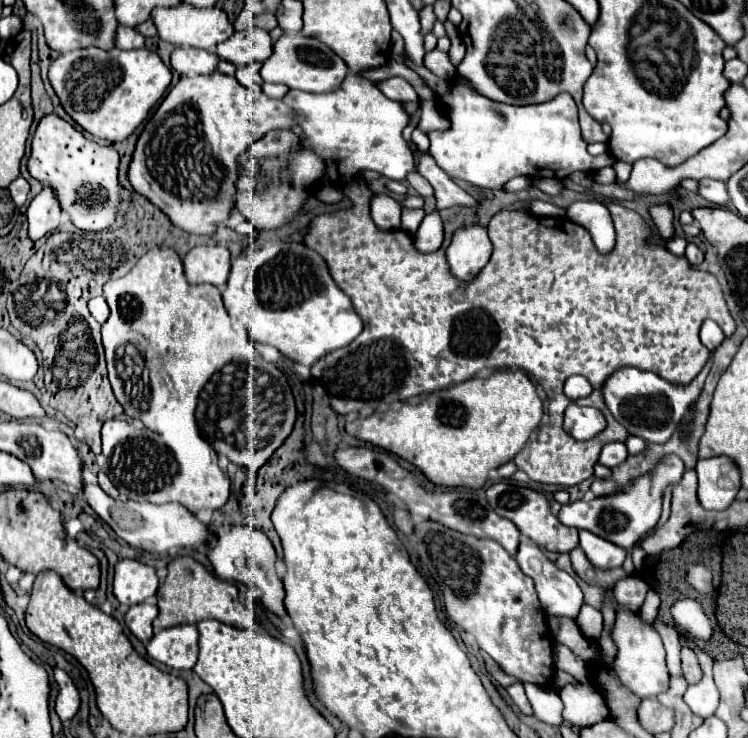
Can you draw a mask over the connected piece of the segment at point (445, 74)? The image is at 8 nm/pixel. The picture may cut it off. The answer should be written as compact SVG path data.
M438 49L430 51L424 55L424 65L438 77L446 79L446 81L452 81L452 77L456 77L456 69L454 65L450 63L448 59L448 53L440 53Z

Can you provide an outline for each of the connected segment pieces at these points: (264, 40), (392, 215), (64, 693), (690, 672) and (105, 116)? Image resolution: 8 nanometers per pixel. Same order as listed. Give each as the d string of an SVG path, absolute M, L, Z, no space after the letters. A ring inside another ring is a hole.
M250 27L246 31L236 31L232 39L216 47L216 55L234 65L248 65L252 61L266 61L274 51L274 41L270 33L260 27Z
M374 195L372 207L370 207L370 217L378 229L400 229L400 213L402 207L398 201L394 201L388 195Z
M54 669L54 679L60 687L58 699L56 699L56 713L58 713L60 721L70 721L70 719L76 717L76 713L80 709L78 689L62 669Z
M682 648L682 671L688 683L698 683L702 677L696 653L692 649Z
M84 47L62 53L48 69L50 85L54 87L64 111L90 135L108 141L124 141L150 113L164 95L172 73L162 59L146 47L134 51Z

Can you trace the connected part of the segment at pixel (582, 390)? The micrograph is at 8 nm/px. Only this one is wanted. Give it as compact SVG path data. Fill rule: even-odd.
M580 375L569 377L564 383L564 393L571 400L588 396L592 391L589 381Z

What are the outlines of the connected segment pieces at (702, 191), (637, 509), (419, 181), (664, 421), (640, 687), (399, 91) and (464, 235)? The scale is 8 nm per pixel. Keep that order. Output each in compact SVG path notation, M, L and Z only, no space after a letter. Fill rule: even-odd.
M700 179L698 181L698 195L714 205L724 205L728 199L726 185L716 179Z
M666 455L650 473L632 479L632 483L620 487L616 493L594 497L590 501L580 499L562 505L558 519L568 527L592 531L598 537L604 537L624 549L632 549L658 523L664 489L668 485L678 483L682 479L682 473L684 473L682 459L678 455Z
M412 171L412 175L408 175L408 183L416 189L416 193L420 195L420 197L432 197L434 195L434 191L432 191L432 185L418 173L418 171Z
M713 352L700 375L690 385L674 385L652 371L642 371L636 367L620 367L602 385L604 403L616 417L616 421L622 423L630 435L642 437L652 443L666 443L676 431L678 423L688 415L692 403L696 403L710 372L712 355Z
M618 607L616 609L616 619L612 627L612 641L616 645L616 661L614 661L614 671L618 679L628 687L632 693L644 697L656 697L658 693L668 689L668 669L664 661L664 647L658 631L654 629L652 623L646 623L640 619L636 611L628 611L628 607Z
M388 77L384 81L378 81L376 87L380 91L384 91L384 95L388 99L400 101L400 103L408 103L408 101L418 101L416 91L412 89L412 85L404 79L404 77Z
M470 225L464 229L458 229L454 233L454 239L450 247L446 249L448 253L448 267L450 273L462 283L472 281L488 263L490 259L490 239L484 227Z

